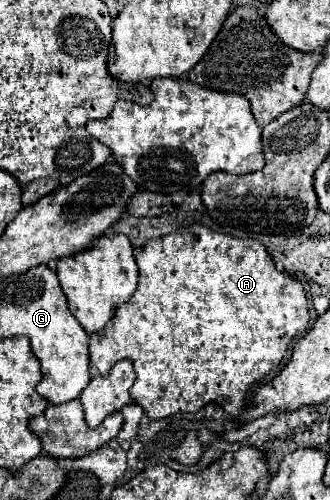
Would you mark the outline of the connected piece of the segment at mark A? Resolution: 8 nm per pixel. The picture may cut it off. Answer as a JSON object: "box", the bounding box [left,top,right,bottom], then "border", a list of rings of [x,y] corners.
{"box":[89,225,309,419],"border":[[[195,225],[195,229],[189,231],[179,231],[179,233],[169,233],[165,237],[159,239],[151,239],[145,243],[143,251],[137,255],[137,267],[139,267],[139,285],[137,291],[133,293],[133,297],[117,307],[115,315],[111,317],[111,321],[97,333],[91,333],[89,337],[89,353],[91,353],[91,369],[99,375],[109,373],[109,369],[115,365],[115,361],[121,359],[131,359],[135,365],[135,383],[131,387],[131,397],[135,399],[135,403],[139,403],[145,409],[145,415],[149,419],[163,419],[181,411],[199,411],[203,405],[207,403],[217,403],[221,405],[229,415],[241,415],[245,411],[245,401],[247,401],[247,393],[251,391],[251,387],[261,381],[265,375],[269,375],[285,357],[289,345],[303,335],[303,331],[309,329],[309,303],[307,303],[307,293],[303,283],[287,271],[279,271],[271,259],[271,255],[265,251],[265,247],[257,241],[257,239],[241,239],[241,237],[233,237],[233,235],[223,235],[223,233],[215,233],[213,229],[205,227],[205,225]]]}

